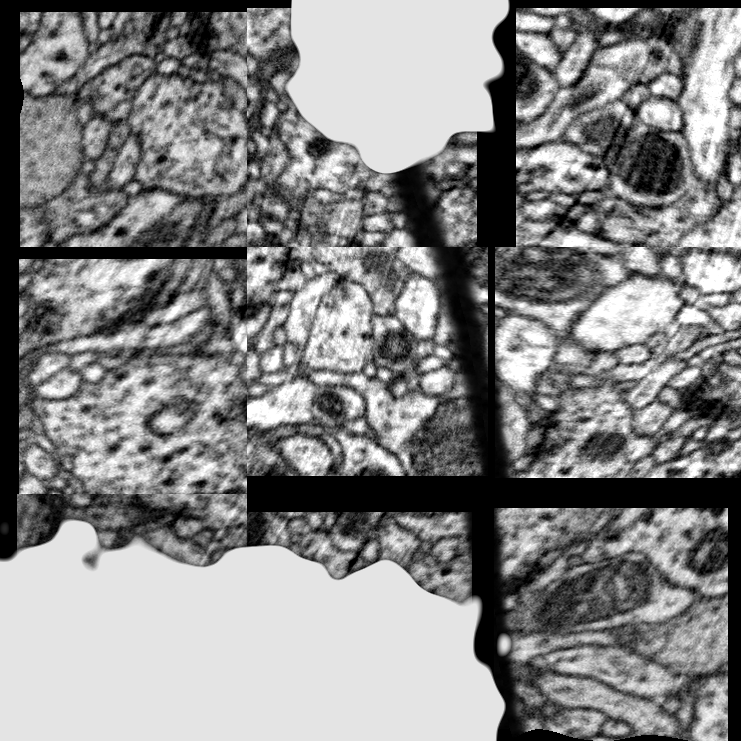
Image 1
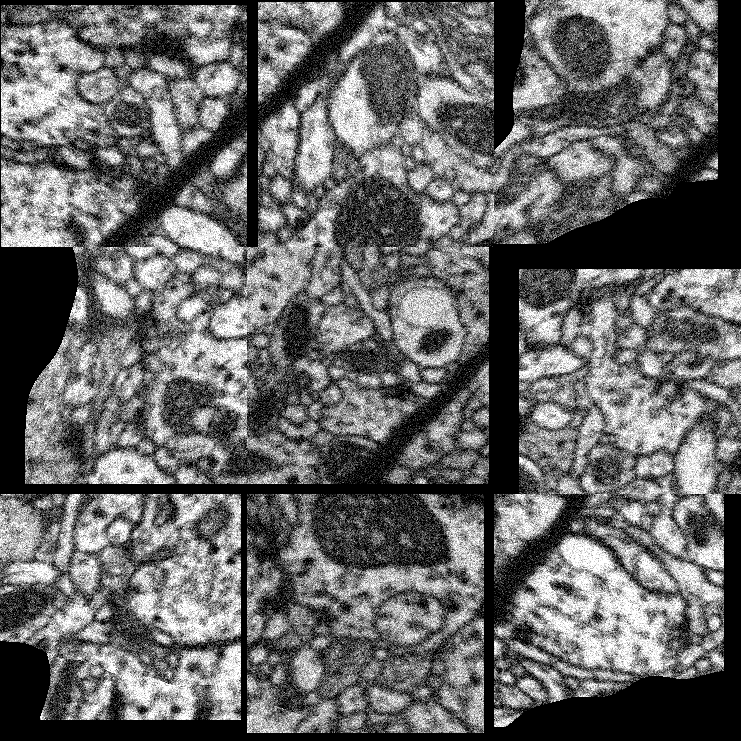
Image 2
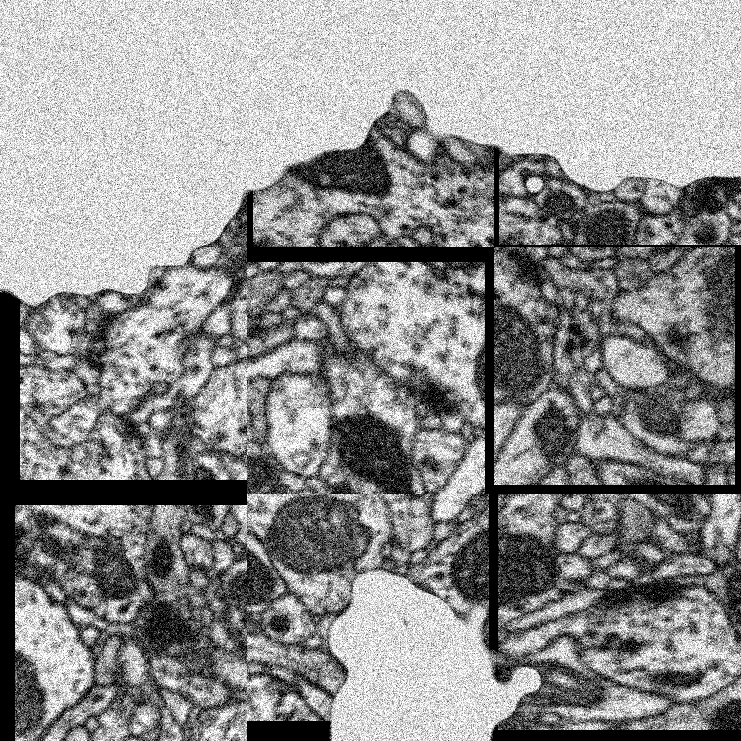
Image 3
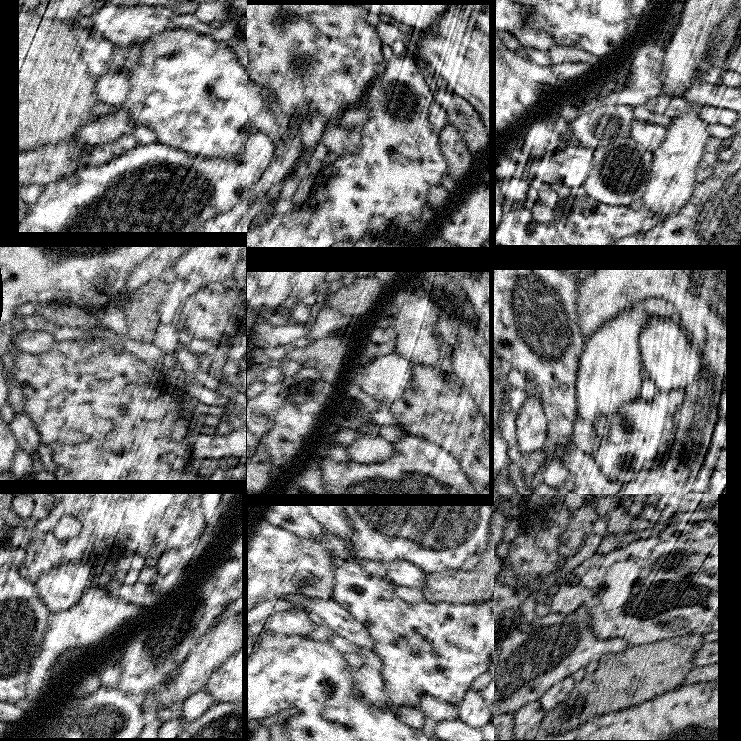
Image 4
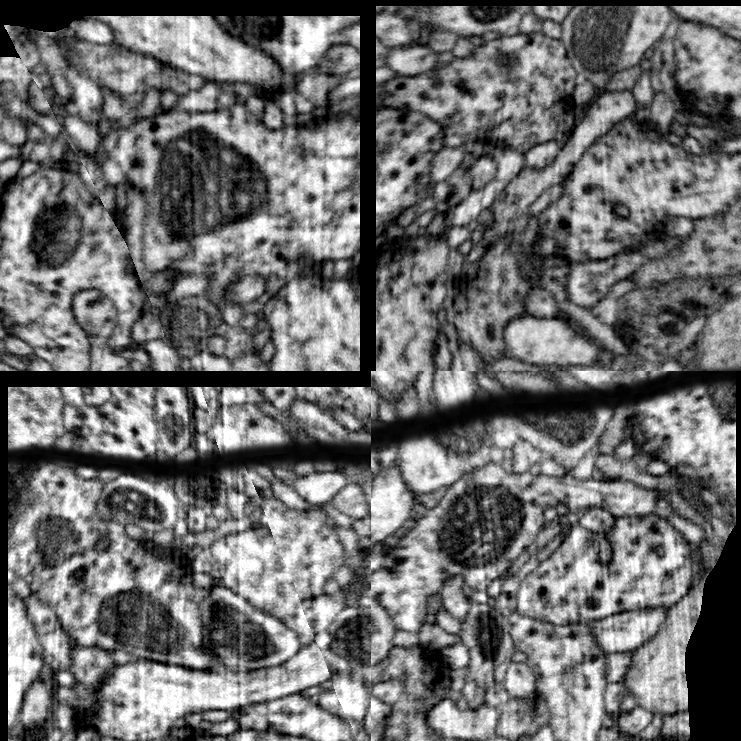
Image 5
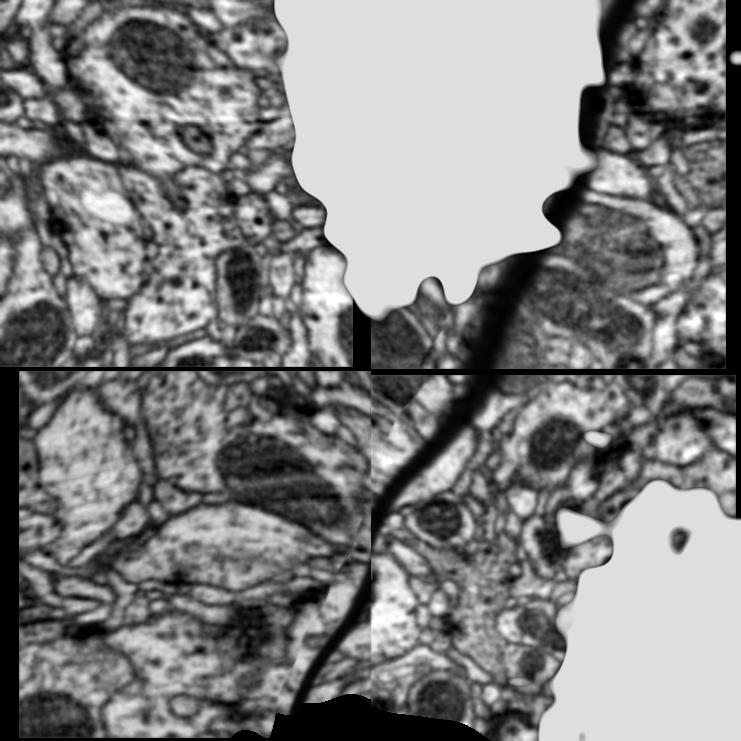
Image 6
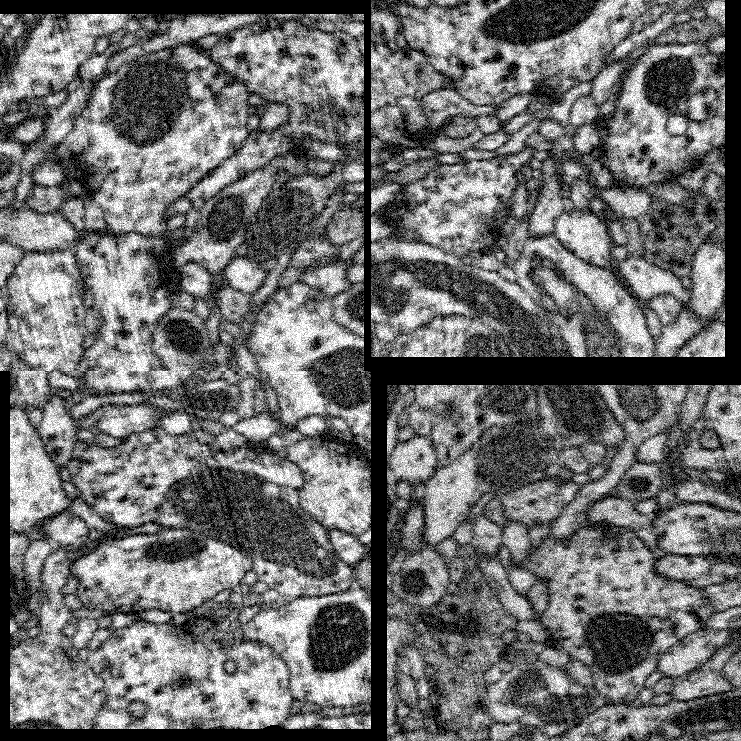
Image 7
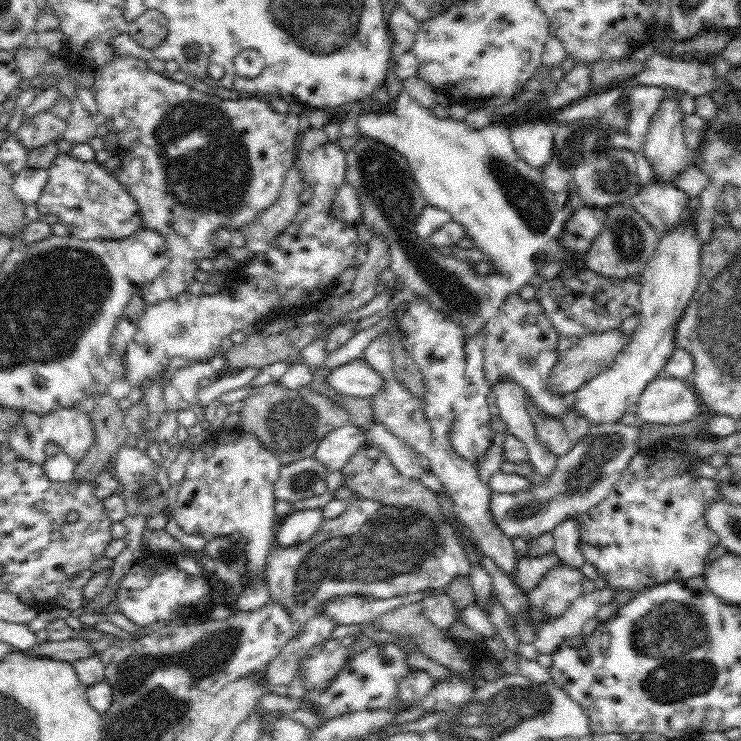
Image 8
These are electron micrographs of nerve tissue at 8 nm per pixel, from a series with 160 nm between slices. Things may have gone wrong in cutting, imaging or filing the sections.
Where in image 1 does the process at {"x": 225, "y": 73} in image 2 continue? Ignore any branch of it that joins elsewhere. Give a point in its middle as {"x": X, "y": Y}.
{"x": 662, "y": 113}

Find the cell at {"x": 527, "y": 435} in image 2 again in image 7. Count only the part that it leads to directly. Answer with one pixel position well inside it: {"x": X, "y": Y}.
{"x": 461, "y": 639}

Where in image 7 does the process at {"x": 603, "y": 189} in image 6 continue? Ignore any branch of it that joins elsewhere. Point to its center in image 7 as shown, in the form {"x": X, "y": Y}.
{"x": 583, "y": 234}

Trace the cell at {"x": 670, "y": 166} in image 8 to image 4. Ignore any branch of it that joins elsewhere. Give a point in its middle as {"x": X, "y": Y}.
{"x": 690, "y": 43}

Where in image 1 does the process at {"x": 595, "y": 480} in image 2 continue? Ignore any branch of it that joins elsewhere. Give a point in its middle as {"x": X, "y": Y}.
{"x": 576, "y": 725}

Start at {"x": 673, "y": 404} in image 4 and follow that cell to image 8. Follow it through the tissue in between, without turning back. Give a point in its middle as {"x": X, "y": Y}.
{"x": 585, "y": 476}

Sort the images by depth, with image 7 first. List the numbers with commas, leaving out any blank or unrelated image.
7, 6, 5, 2, 3, 1, 4, 8

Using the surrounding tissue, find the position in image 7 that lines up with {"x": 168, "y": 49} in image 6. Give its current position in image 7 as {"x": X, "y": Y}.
{"x": 162, "y": 98}

